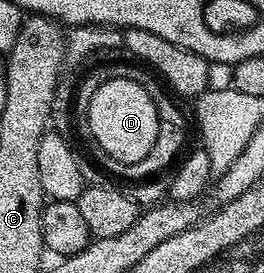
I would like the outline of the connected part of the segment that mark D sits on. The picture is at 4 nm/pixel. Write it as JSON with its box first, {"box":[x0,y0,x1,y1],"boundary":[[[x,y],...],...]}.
{"box":[88,79,161,163],"boundary":[[[113,79],[101,85],[93,93],[88,105],[89,129],[101,149],[113,157],[113,161],[136,163],[141,161],[153,148],[161,120],[153,98],[136,81]]]}

